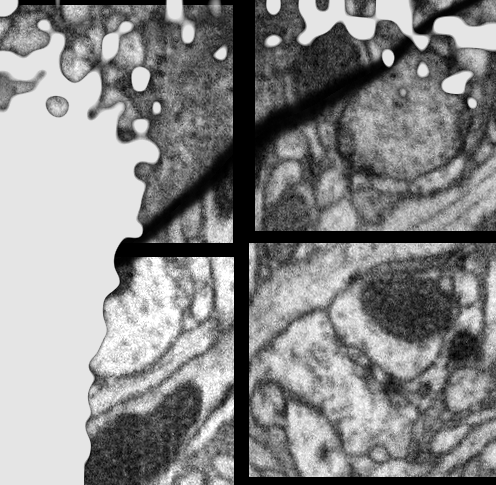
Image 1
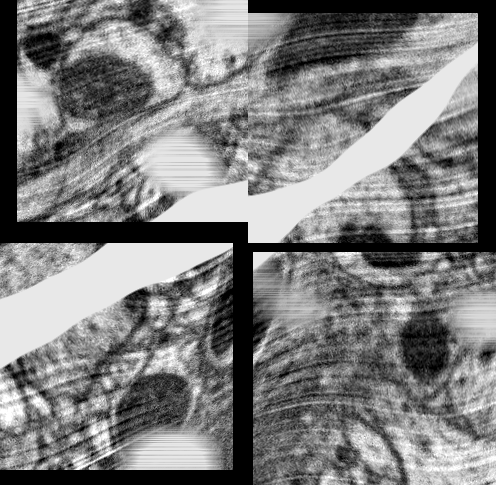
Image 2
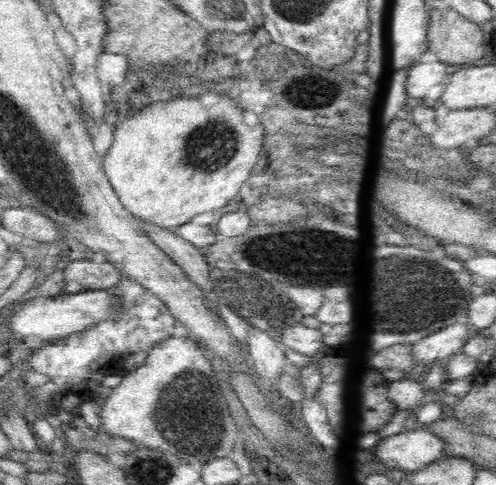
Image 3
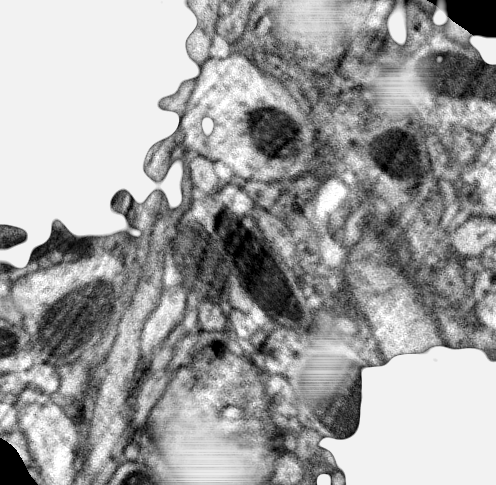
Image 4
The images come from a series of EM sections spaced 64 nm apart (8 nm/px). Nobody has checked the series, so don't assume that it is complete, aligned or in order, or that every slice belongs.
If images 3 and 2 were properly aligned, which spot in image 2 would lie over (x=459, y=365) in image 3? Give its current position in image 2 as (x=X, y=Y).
(x=83, y=462)

